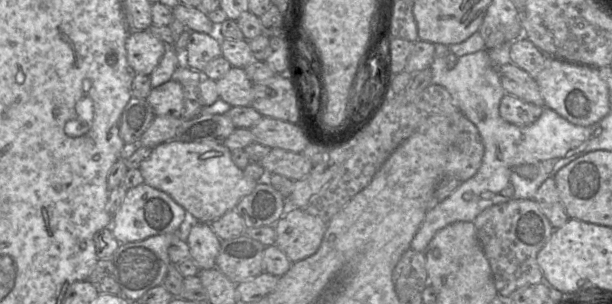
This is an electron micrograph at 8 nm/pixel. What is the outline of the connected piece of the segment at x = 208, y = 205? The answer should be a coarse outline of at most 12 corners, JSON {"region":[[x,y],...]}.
{"region":[[170,140],[138,168],[191,222],[234,210],[258,181],[224,144]]}

